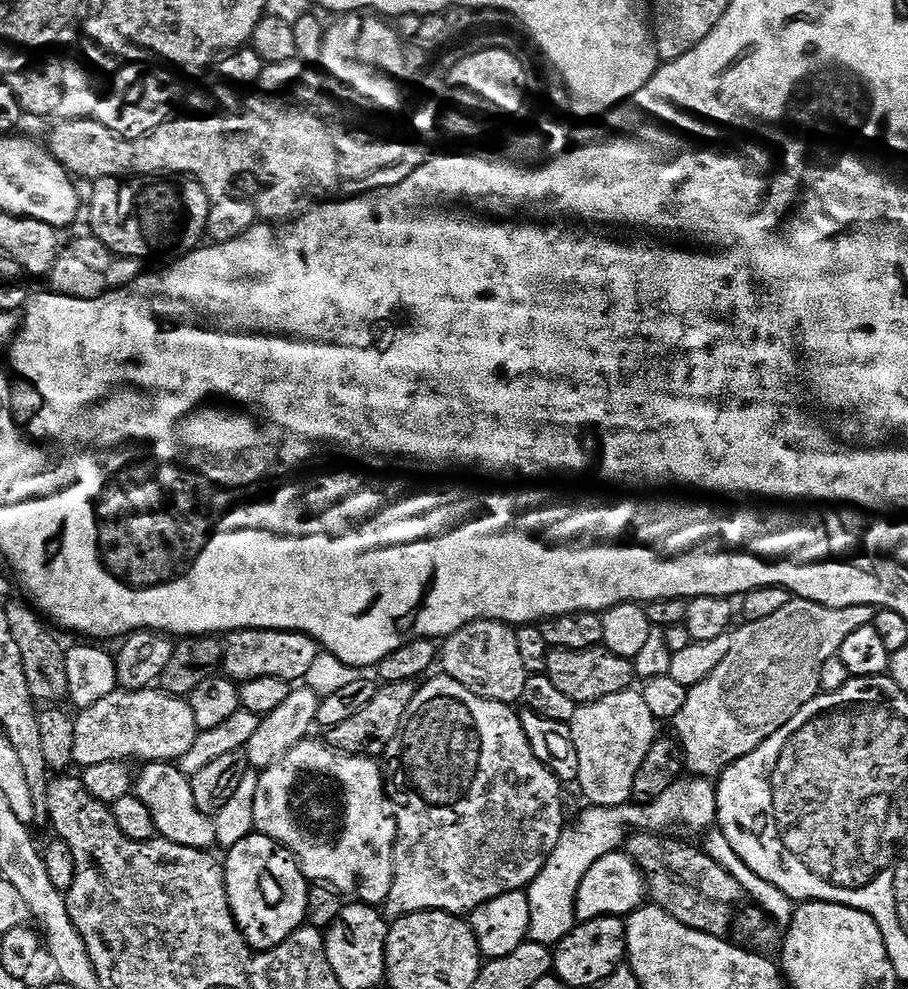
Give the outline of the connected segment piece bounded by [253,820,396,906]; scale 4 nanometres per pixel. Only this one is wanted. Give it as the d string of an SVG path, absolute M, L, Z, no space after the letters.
M257 820L253 823L253 829L261 836L265 836L269 839L269 841L275 842L277 845L278 843L288 846L290 850L290 854L296 858L297 856L302 856L304 858L304 864L306 866L296 866L297 871L300 873L302 878L307 880L309 883L312 884L323 884L329 886L331 889L334 889L339 895L346 895L346 898L355 898L359 903L362 903L366 906L380 906L383 905L389 896L390 886L392 885L392 878L393 878L393 846L396 843L396 824L395 821L392 820L389 824L345 824L338 829L338 840L336 844L332 842L314 842L313 838L305 829L300 828L295 824L260 824L260 820Z

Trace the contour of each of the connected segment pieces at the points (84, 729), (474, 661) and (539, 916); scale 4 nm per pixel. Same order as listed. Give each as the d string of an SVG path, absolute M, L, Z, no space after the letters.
M153 686L140 691L117 690L102 702L94 702L94 706L83 709L76 722L71 725L73 732L72 763L83 770L90 766L98 766L98 762L176 762L194 746L198 729L194 722L194 714L190 710L187 699L169 696L159 687Z
M479 620L459 628L438 648L438 664L443 675L458 682L469 696L491 700L494 704L515 705L521 699L529 672L524 668L522 654L518 654L515 631L496 620Z
M681 778L676 783L671 784L666 790L666 794L658 794L645 804L629 802L620 804L617 808L597 808L595 806L585 807L585 812L576 821L569 823L560 833L560 841L557 842L555 850L548 856L546 866L534 878L534 882L529 884L526 891L530 902L530 926L528 927L528 940L547 946L555 946L560 943L562 938L566 938L572 929L576 927L576 895L582 886L582 878L586 878L586 870L598 862L606 854L617 851L623 843L625 834L629 830L643 830L653 834L678 834L683 828L704 828L710 824L710 812L704 809L704 795L709 795L710 784L704 778Z

